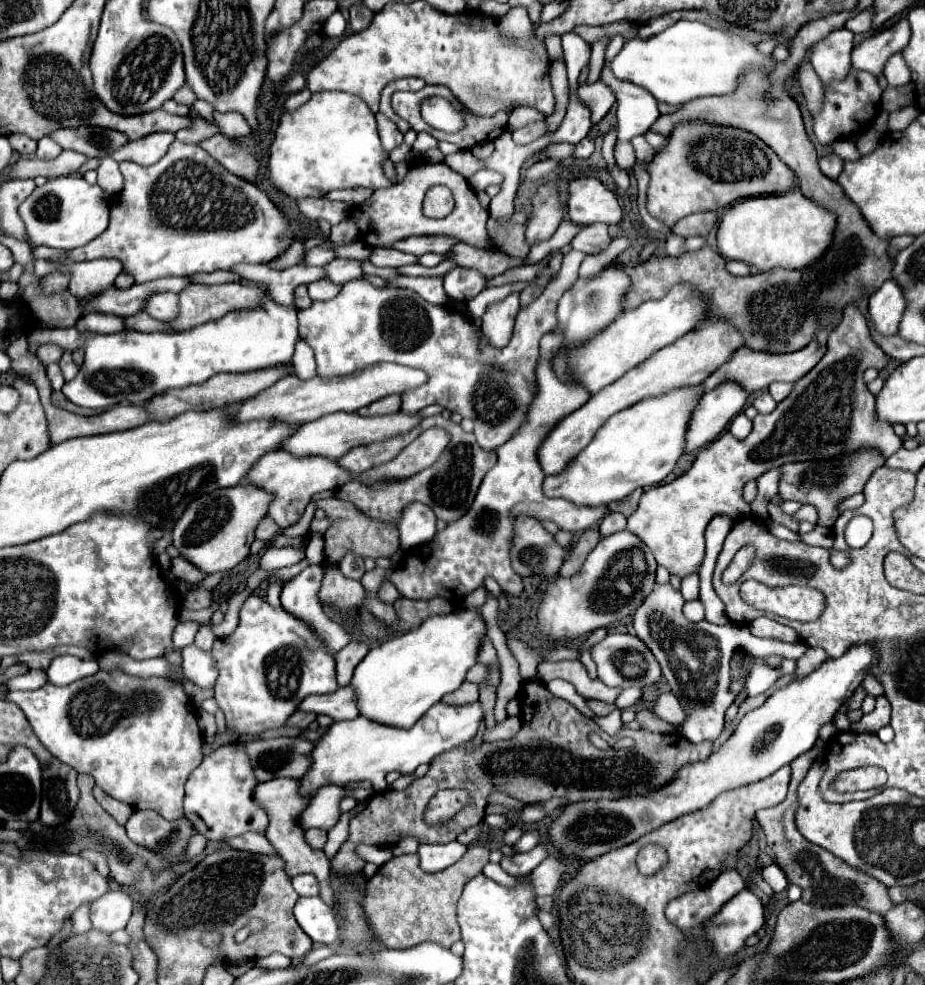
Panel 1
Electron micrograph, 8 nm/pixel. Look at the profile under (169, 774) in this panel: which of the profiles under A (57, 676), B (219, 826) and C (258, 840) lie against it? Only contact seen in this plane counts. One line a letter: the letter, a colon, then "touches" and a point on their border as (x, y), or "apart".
A: touches (73, 682)
B: touches (185, 784)
C: apart

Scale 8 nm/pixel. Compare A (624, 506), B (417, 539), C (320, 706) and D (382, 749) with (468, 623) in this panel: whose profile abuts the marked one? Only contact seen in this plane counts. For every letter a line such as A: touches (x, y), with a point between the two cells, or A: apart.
A: apart
B: apart
C: touches (356, 698)
D: touches (391, 724)

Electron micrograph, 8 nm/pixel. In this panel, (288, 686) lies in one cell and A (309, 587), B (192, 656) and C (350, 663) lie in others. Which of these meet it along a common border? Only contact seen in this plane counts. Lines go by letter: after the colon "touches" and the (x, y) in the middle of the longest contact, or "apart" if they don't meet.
A: touches (309, 627)
B: touches (216, 668)
C: touches (335, 670)

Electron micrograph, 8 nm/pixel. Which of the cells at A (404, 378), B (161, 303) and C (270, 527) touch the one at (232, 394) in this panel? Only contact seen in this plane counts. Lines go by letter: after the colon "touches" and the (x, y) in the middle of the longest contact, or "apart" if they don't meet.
A: touches (268, 387)
B: apart
C: apart

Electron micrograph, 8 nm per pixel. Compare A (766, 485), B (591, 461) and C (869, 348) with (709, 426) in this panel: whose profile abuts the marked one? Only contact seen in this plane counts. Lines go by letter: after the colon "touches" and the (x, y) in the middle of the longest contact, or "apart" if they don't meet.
A: apart
B: touches (689, 422)
C: touches (711, 440)

